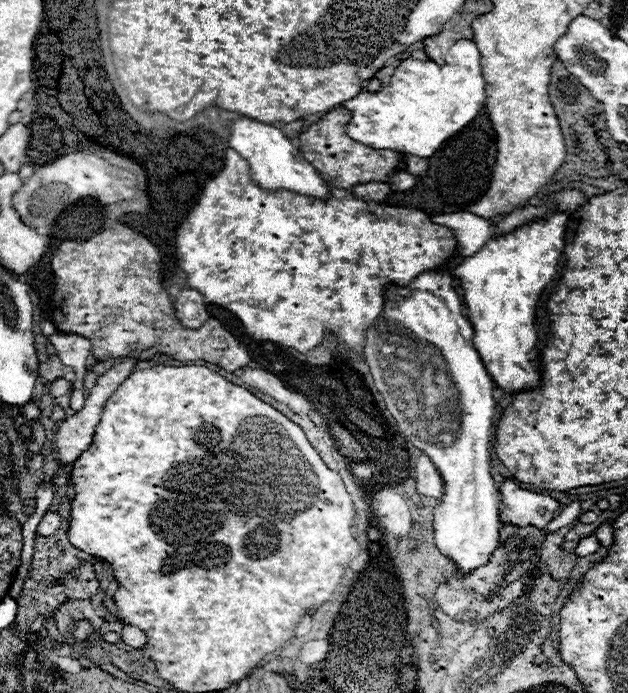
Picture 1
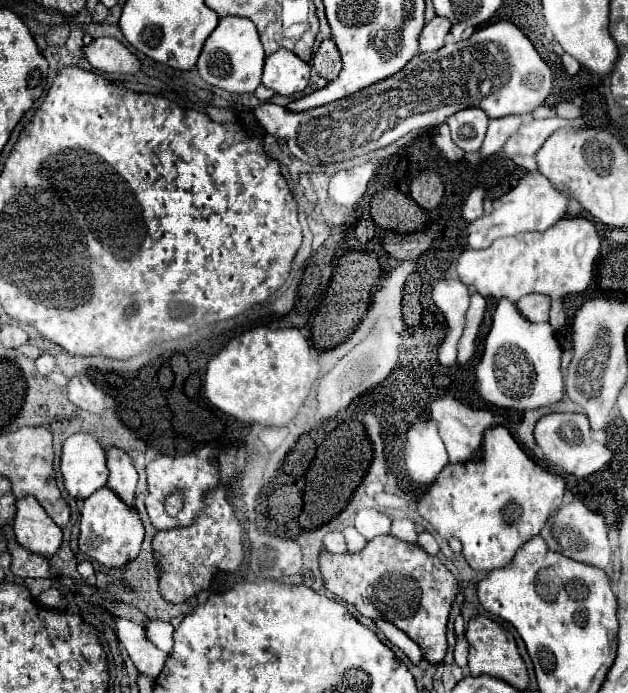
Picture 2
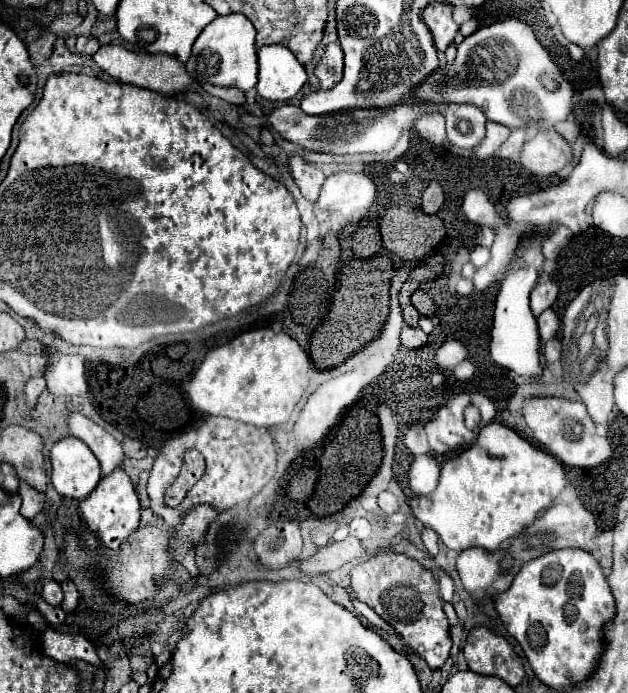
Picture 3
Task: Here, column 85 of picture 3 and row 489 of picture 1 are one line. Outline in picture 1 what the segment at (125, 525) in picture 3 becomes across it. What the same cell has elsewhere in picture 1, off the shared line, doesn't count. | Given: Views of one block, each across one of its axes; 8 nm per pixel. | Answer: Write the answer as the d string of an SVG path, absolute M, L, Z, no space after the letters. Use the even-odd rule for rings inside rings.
M506 480L500 486L500 494L502 502L506 504L506 508L500 512L500 522L508 524L532 524L536 528L544 528L552 520L554 510L558 508L558 502L550 496L522 490L512 480Z

